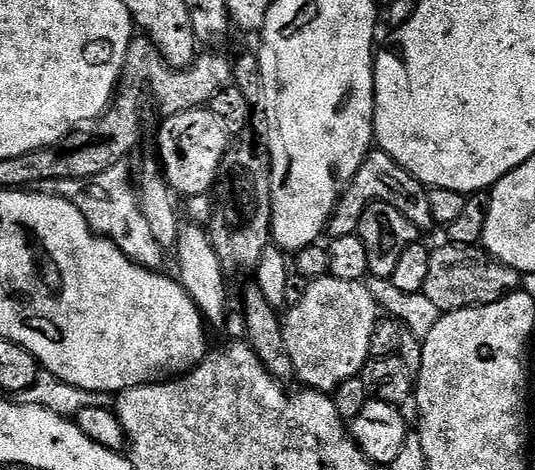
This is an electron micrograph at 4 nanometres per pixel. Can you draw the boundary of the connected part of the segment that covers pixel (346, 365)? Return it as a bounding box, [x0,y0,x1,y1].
[282,275,380,394]

